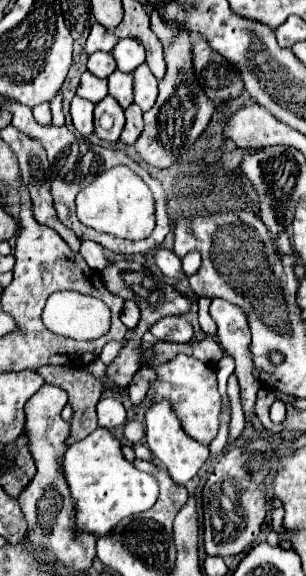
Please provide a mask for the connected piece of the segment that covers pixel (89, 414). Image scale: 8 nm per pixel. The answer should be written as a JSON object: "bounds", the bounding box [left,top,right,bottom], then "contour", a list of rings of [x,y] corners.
{"bounds":[35,366,105,444],"contour":[[[41,366],[35,370],[45,378],[47,384],[59,386],[69,394],[69,406],[73,408],[69,444],[83,440],[98,427],[96,406],[105,392],[101,378],[95,378],[85,366]]]}

